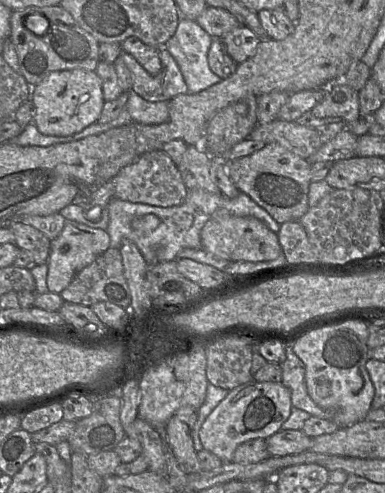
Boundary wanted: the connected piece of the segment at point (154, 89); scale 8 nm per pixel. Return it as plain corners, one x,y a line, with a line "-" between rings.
167,49
159,50
161,70
156,75
149,74
129,53
122,51
120,57
132,74
131,90
143,99
169,102
177,95
188,93
179,66

